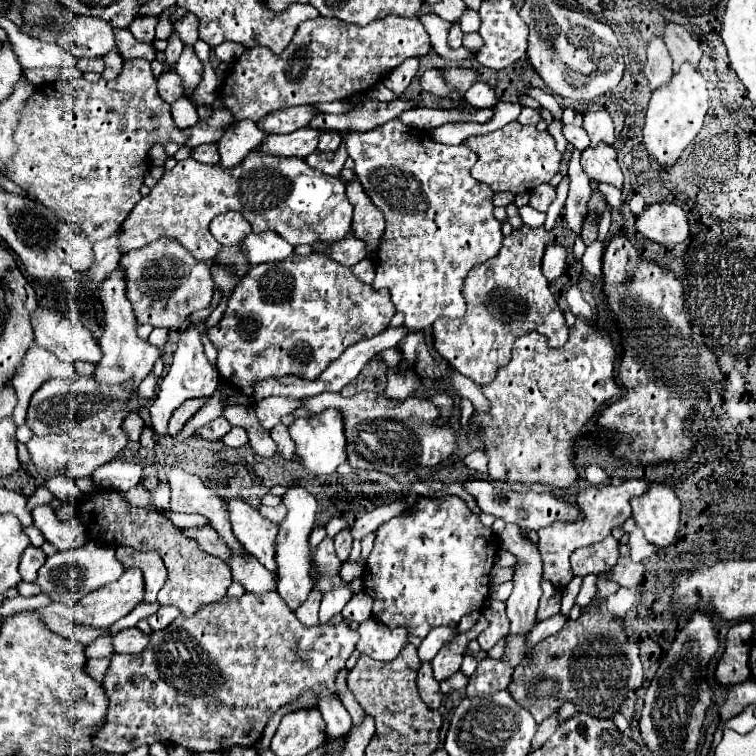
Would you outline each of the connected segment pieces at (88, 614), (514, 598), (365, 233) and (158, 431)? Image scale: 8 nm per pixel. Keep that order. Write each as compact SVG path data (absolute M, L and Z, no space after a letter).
M127 568L123 572L123 576L115 582L109 582L93 592L89 592L87 596L83 596L77 604L67 606L67 620L77 622L77 624L85 624L85 626L95 626L95 628L109 628L111 624L115 624L119 618L127 616L139 602L143 596L143 576L139 568Z
M507 524L505 530L499 534L499 546L507 552L511 552L517 562L513 564L513 592L507 600L507 618L511 620L511 632L509 632L509 646L503 654L503 658L507 658L513 666L521 664L527 650L525 650L525 634L533 628L535 622L535 612L537 612L537 604L539 598L543 594L541 590L541 574L543 574L543 560L541 560L541 552L537 548L535 542L531 542L529 538L525 538L521 534L521 528L517 524Z
M357 178L347 182L347 196L353 204L353 226L351 226L351 230L357 238L367 242L367 248L369 248L369 254L371 254L371 252L377 250L381 232L385 230L383 214L369 200L369 196L365 196L363 186Z
M205 320L189 324L179 334L179 342L177 342L177 350L173 354L171 368L169 368L167 376L163 378L163 382L159 386L159 394L149 408L151 428L155 430L155 436L167 434L167 424L169 424L169 418L171 418L175 408L179 408L189 398L209 398L213 394L215 386L217 386L217 380L219 380L217 372L209 364L209 360L205 356L205 350L203 350L203 342L201 342L203 334L205 334Z

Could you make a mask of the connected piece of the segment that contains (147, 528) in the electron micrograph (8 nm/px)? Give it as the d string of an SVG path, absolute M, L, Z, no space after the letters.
M97 490L87 494L85 498L79 498L73 504L63 504L55 510L57 518L61 522L79 522L85 526L91 540L109 544L109 546L131 546L137 550L155 550L167 570L167 582L161 588L157 600L165 606L171 604L181 610L181 614L191 616L201 608L201 604L211 604L217 600L223 600L231 580L231 568L223 560L217 560L217 556L209 556L203 552L197 544L197 540L185 536L185 530L177 528L165 514L157 510L137 508L131 506L125 500L123 492L117 490Z

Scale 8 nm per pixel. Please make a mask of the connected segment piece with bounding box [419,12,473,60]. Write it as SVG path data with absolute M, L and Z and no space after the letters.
M427 12L419 18L427 30L427 34L431 36L431 44L437 48L437 52L443 56L443 58L449 58L449 60L463 60L463 58L473 58L471 52L467 52L463 46L461 48L449 48L447 44L447 30L449 30L449 22L447 20L441 20L435 12Z

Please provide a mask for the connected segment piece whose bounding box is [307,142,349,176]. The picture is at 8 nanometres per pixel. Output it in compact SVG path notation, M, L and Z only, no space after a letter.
M345 142L337 148L337 152L321 152L321 150L315 150L307 156L307 164L315 170L321 170L329 176L339 176L345 160L349 158L347 154L347 148L345 148Z

